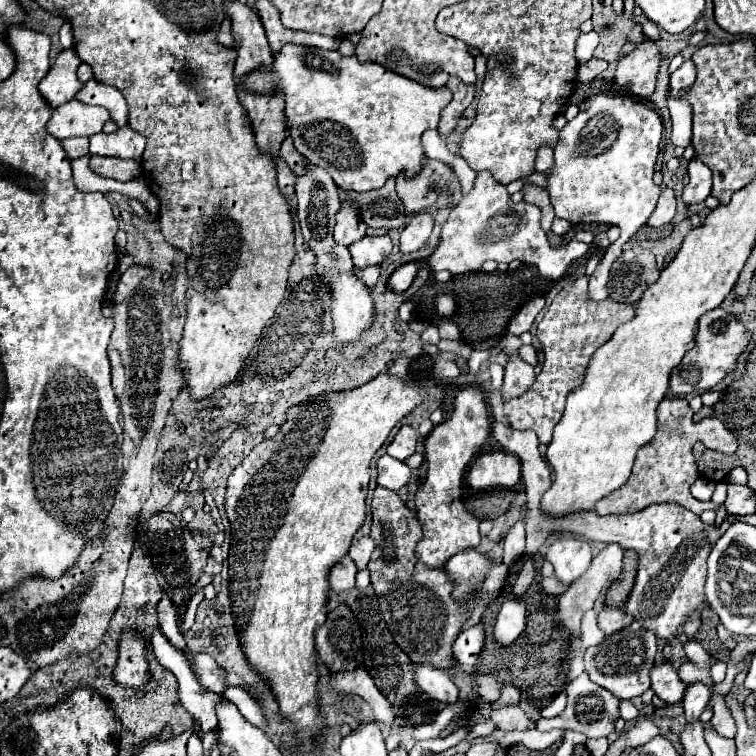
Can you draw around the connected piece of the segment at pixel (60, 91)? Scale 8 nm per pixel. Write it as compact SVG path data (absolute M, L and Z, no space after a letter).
M64 49L56 57L54 67L40 81L38 89L50 109L56 109L56 107L68 103L70 99L74 99L74 93L82 87L82 83L76 77L76 69L80 63L82 61L74 49Z

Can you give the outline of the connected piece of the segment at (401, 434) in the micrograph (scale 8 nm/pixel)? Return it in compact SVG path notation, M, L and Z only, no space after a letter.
M402 425L400 431L396 433L396 437L392 439L392 443L388 445L386 453L398 461L404 461L406 457L410 457L416 451L416 441L418 435L410 425Z

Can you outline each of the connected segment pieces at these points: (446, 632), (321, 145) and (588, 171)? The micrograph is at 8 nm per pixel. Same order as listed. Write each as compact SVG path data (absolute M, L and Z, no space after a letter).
M378 485L374 489L374 497L372 497L372 531L370 531L370 537L374 539L376 549L370 557L368 569L370 569L370 575L372 575L372 589L378 597L382 617L384 617L388 629L392 631L392 637L396 639L396 645L414 663L428 663L428 665L436 665L440 669L448 669L450 667L450 657L452 657L452 641L456 639L456 633L460 631L462 623L470 617L472 609L468 609L468 605L454 603L454 599L450 597L452 585L450 585L444 569L428 569L426 565L422 565L414 557L412 549L416 547L420 535L422 535L422 531L420 531L420 523L418 523L414 511L410 511L402 503L402 499L398 497L396 491L390 491L390 489Z
M286 43L272 57L272 67L260 67L242 79L242 89L262 95L284 95L286 127L292 135L294 147L318 167L324 167L334 183L350 191L380 189L388 177L404 171L408 177L420 171L424 157L420 135L426 129L438 127L440 111L452 99L446 87L430 89L406 77L400 77L378 63L360 63L354 55L344 57L338 51L320 51L318 47L304 47Z
M598 95L598 97L590 97L580 105L580 113L576 115L576 119L572 119L570 123L566 123L566 127L560 131L560 143L554 151L554 167L552 171L548 171L548 187L546 191L550 193L550 201L554 205L556 217L566 219L570 223L614 223L622 229L622 237L620 237L620 245L626 243L632 235L636 235L648 221L648 217L652 215L658 195L660 195L660 187L654 185L652 181L652 173L654 173L654 165L656 165L656 157L658 157L658 141L662 137L662 117L644 101L636 101L634 97L608 97L608 95Z

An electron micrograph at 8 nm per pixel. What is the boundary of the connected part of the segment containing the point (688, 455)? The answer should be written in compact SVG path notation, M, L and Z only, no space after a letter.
M680 397L664 399L658 405L658 435L638 451L630 479L620 489L612 491L608 497L604 497L604 499L600 499L600 503L596 503L594 511L598 515L636 513L654 503L678 503L696 515L700 515L706 509L716 509L714 503L702 503L702 501L694 499L690 493L690 485L698 479L696 463L692 457L692 447L698 439L708 439L708 443L710 443L710 441L720 441L720 437L730 437L730 453L734 453L736 439L724 427L724 423L720 419L708 417L708 419L702 419L700 423L694 423L692 415L694 415L694 411L690 409L688 401L680 399Z

